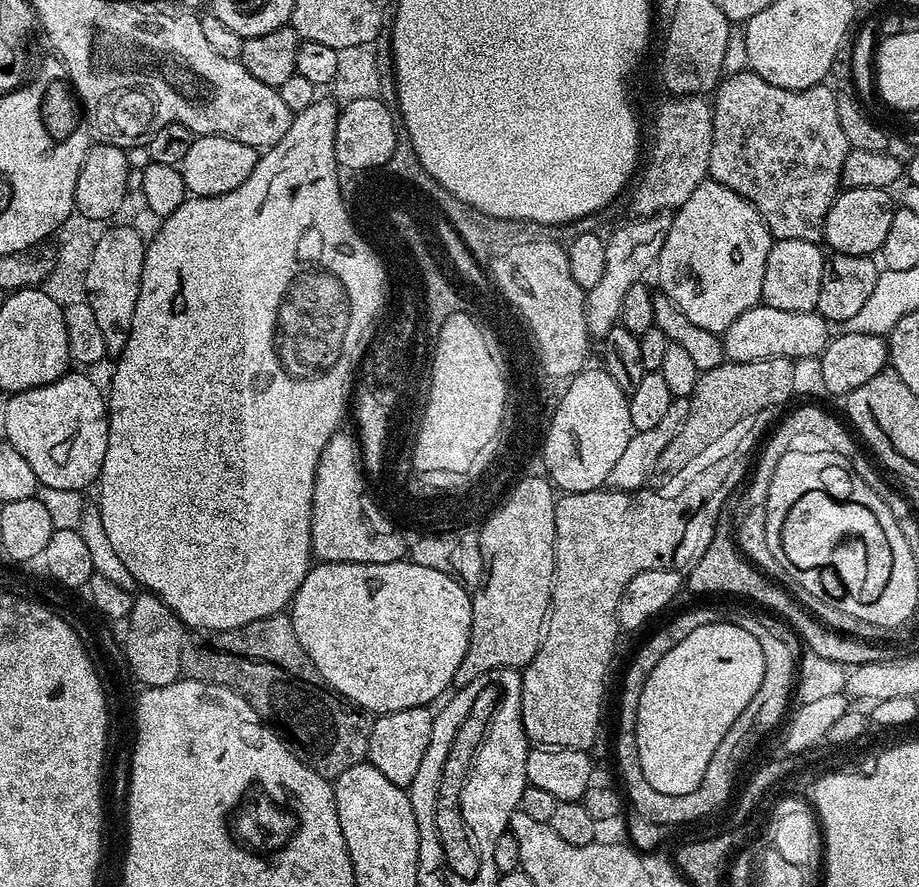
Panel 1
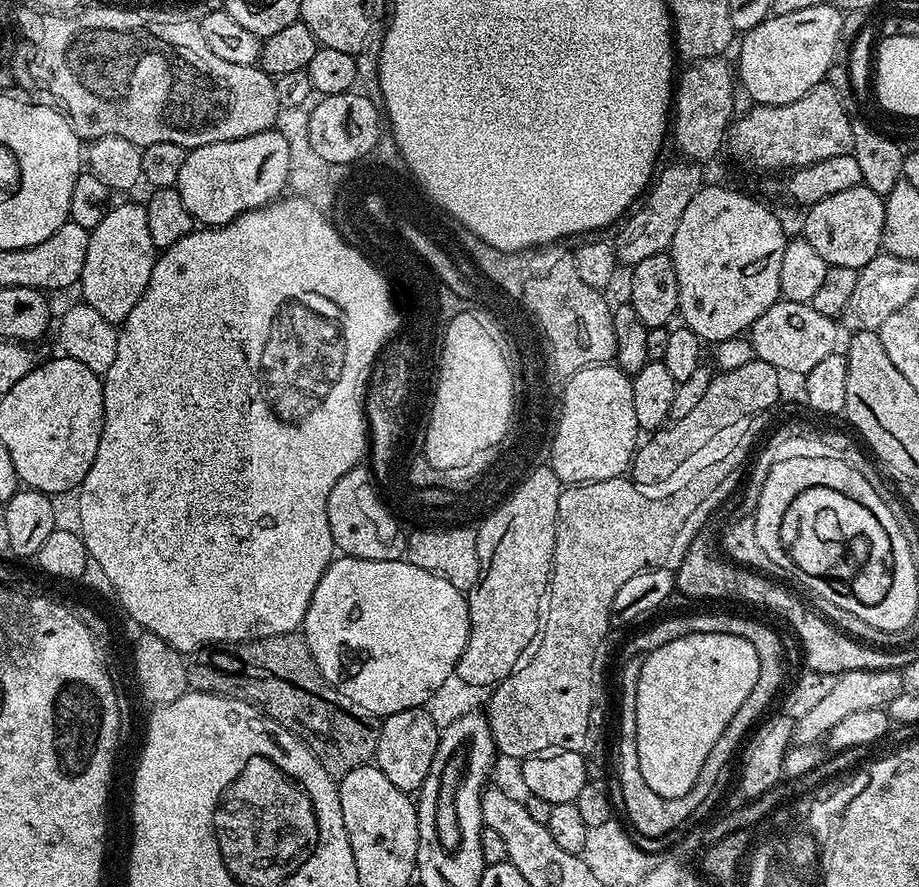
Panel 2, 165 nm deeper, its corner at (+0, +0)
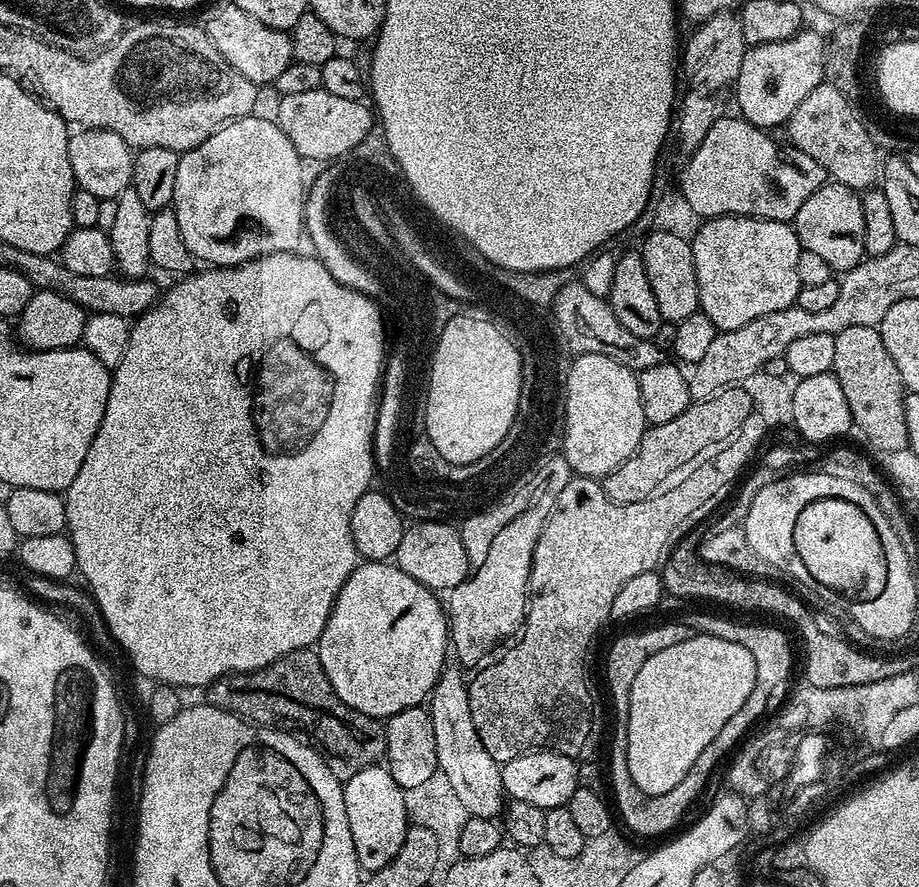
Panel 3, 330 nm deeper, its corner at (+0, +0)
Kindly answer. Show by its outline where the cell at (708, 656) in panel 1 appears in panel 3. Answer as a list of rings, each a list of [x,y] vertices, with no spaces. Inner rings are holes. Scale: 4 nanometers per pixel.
[[[694,634],[689,640],[666,646],[642,665],[634,678],[628,699],[628,765],[630,778],[648,796],[660,795],[674,789],[694,765],[695,758],[709,746],[719,730],[741,709],[755,686],[754,658],[746,646]]]

